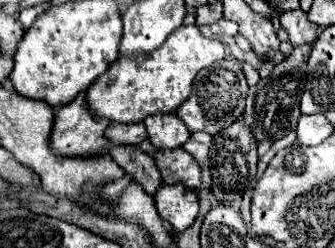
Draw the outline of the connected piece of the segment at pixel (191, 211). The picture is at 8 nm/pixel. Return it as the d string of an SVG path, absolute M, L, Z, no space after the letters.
M162 183L154 195L154 201L160 217L170 221L176 231L184 231L184 227L192 225L192 219L196 219L198 215L198 197L182 183Z

